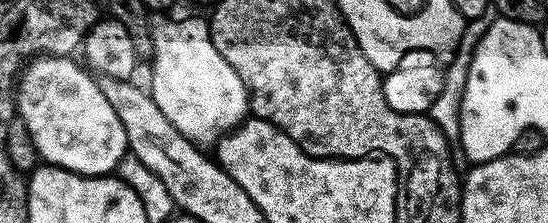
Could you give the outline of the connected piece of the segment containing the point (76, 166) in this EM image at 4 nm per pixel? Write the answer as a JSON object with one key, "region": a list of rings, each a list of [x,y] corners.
{"region":[[[70,55],[33,58],[16,81],[16,113],[45,164],[85,177],[104,177],[113,174],[128,153],[124,123],[112,111],[112,103],[104,99],[97,80],[90,78],[72,58]]]}

